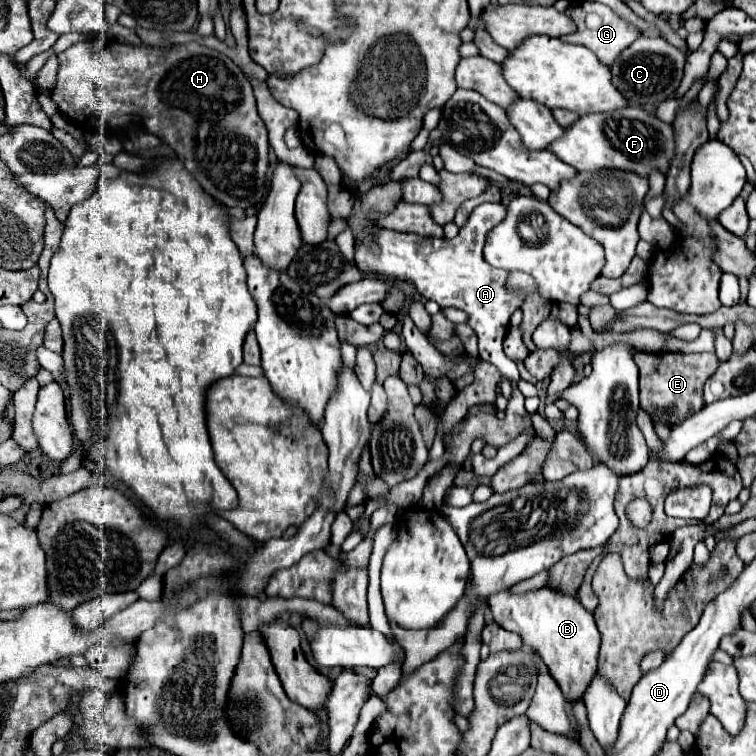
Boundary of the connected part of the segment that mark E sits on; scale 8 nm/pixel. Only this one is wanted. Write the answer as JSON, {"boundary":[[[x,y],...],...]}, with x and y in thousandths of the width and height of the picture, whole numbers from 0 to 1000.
{"boundary":[[[841,466],[839,468],[839,479],[847,487],[847,540],[860,548],[868,550],[873,558],[878,561],[899,561],[907,550],[929,542],[931,526],[929,526],[929,516],[934,503],[947,492],[950,487],[950,474],[947,468],[897,468],[897,466]]]}

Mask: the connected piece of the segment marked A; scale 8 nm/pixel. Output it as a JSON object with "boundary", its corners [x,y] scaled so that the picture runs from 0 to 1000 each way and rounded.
{"boundary":[[[635,270],[632,275],[627,275],[616,299],[607,306],[601,317],[558,315],[553,310],[534,310],[534,307],[524,307],[524,304],[497,302],[492,307],[497,310],[497,315],[503,320],[503,339],[497,341],[489,333],[487,323],[474,323],[471,347],[474,347],[476,357],[484,362],[500,360],[500,362],[511,362],[516,368],[542,370],[545,376],[550,376],[553,386],[563,397],[574,397],[585,407],[598,405],[598,407],[614,410],[622,418],[619,429],[632,442],[635,474],[643,479],[651,479],[675,503],[688,503],[680,476],[675,476],[664,463],[664,452],[672,439],[675,418],[683,410],[688,410],[693,394],[690,394],[690,389],[669,381],[675,360],[648,352],[638,339],[646,307],[653,299],[659,299],[659,294],[664,294],[667,288],[669,288],[667,270]]]}

